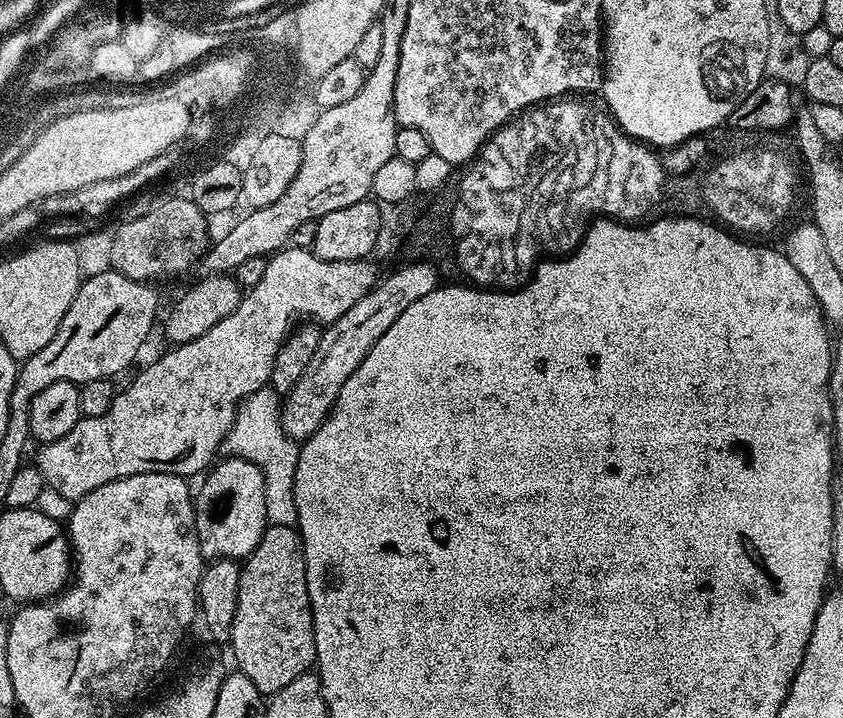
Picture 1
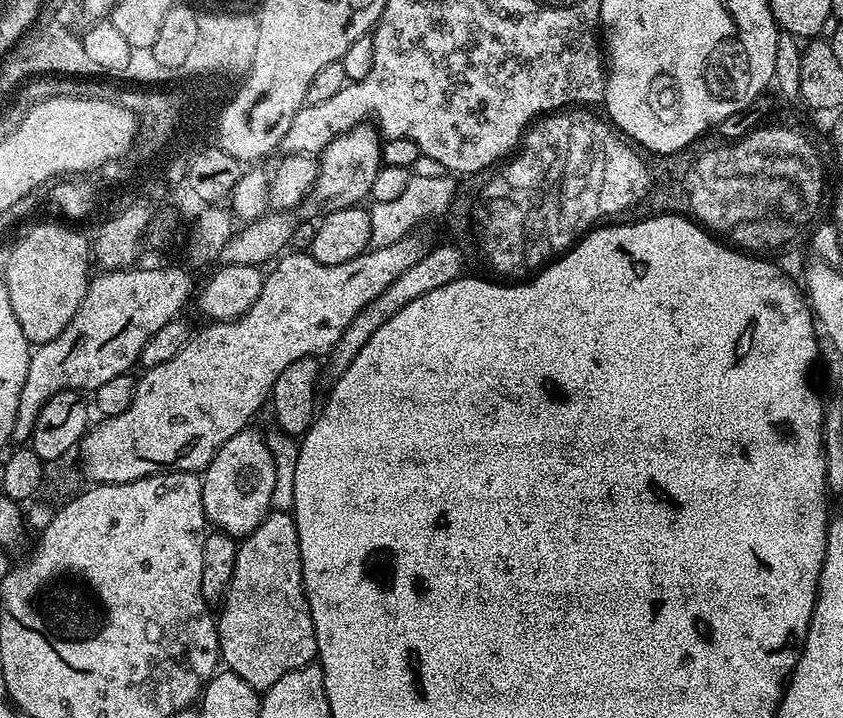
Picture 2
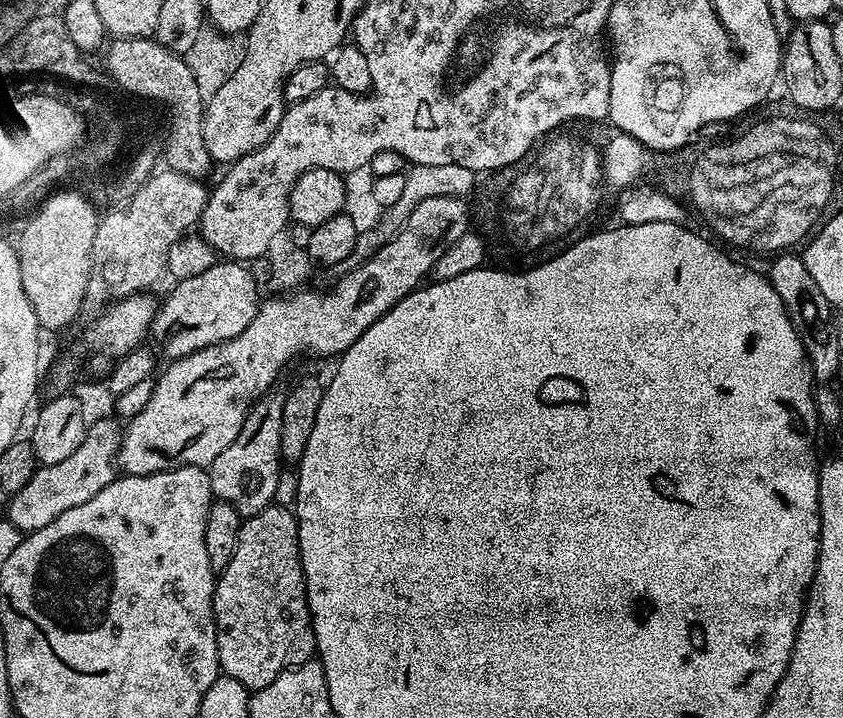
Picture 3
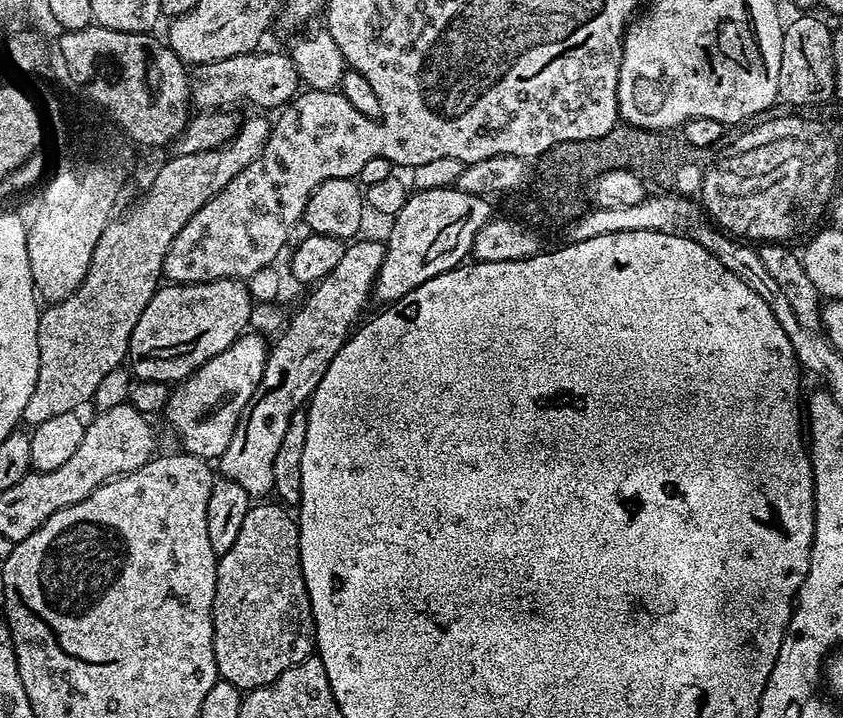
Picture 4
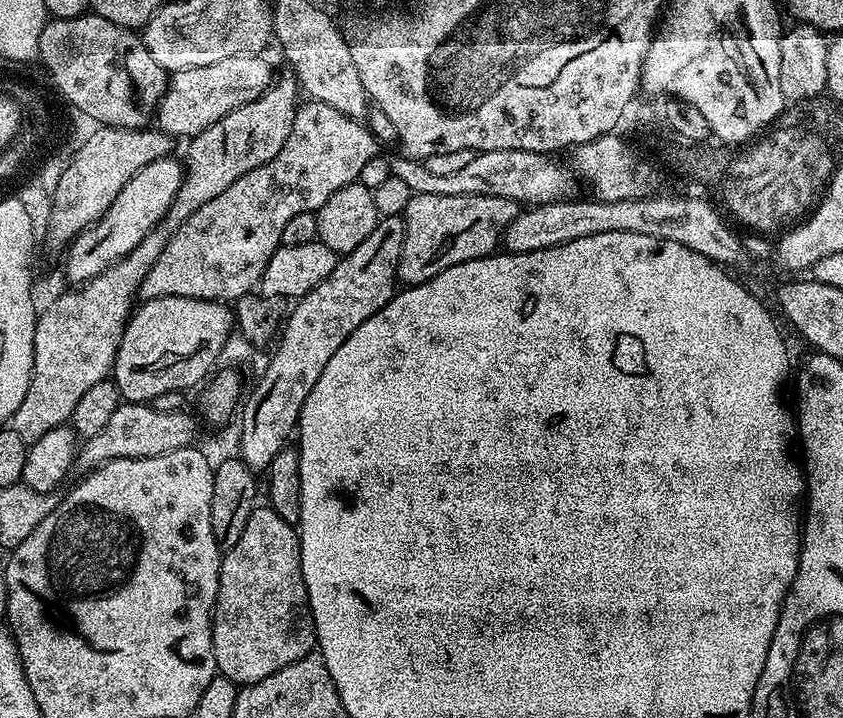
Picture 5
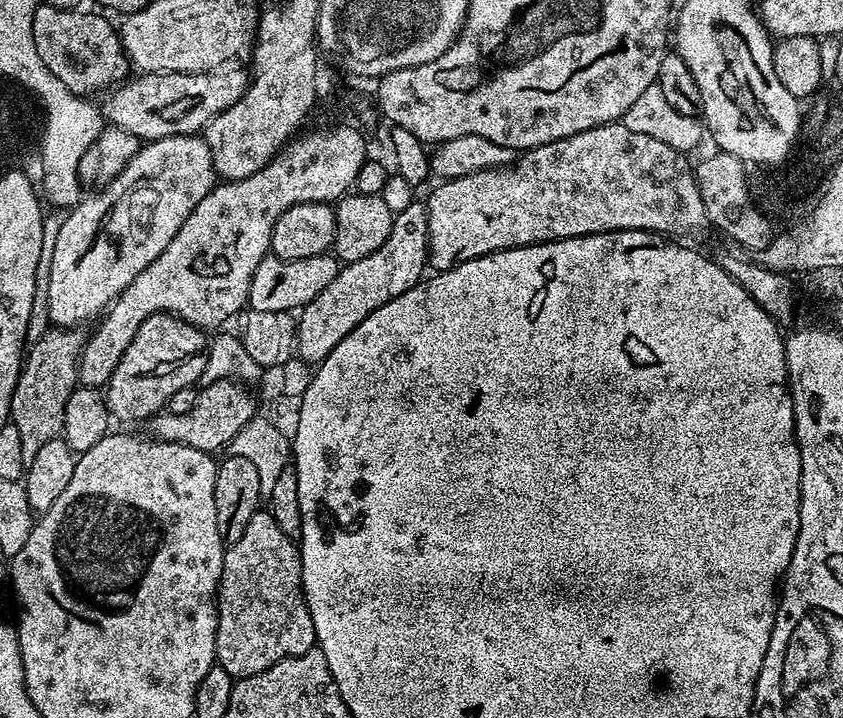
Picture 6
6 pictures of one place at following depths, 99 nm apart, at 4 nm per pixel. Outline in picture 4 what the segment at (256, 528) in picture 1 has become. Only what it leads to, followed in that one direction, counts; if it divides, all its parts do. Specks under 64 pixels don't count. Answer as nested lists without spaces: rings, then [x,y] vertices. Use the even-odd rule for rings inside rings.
[[[357,239],[355,242],[349,243],[342,254],[342,262],[338,262],[338,266],[334,266],[334,270],[330,270],[327,278],[311,289],[312,294],[297,312],[291,313],[286,327],[279,333],[280,341],[274,344],[268,353],[264,373],[246,410],[240,415],[240,421],[234,430],[234,438],[230,438],[230,446],[226,446],[226,450],[218,457],[219,475],[230,482],[238,482],[238,486],[242,486],[242,490],[246,490],[248,497],[264,498],[267,497],[264,495],[272,492],[274,454],[278,454],[278,446],[282,446],[286,426],[290,426],[290,418],[293,414],[297,410],[303,409],[312,399],[318,382],[322,382],[322,374],[326,374],[326,366],[330,366],[334,354],[338,354],[340,347],[352,335],[354,325],[365,315],[365,313],[363,314],[364,307],[367,306],[368,299],[370,301],[373,299],[376,275],[382,266],[383,258],[383,243],[364,239]]]

